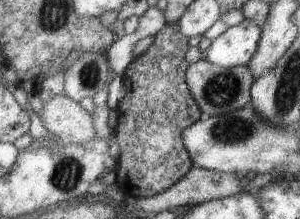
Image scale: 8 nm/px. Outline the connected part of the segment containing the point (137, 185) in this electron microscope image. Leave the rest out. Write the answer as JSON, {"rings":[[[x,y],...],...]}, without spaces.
{"rings":[[[166,22],[166,25],[154,34],[154,39],[148,49],[141,55],[132,58],[122,73],[124,95],[115,108],[117,125],[114,136],[119,148],[115,164],[115,185],[124,196],[150,197],[150,195],[156,195],[156,193],[168,189],[172,183],[176,183],[192,167],[181,135],[182,129],[186,129],[188,125],[192,125],[194,121],[198,120],[201,111],[186,87],[185,71],[189,63],[184,59],[184,53],[188,47],[188,38],[180,33],[178,23]]]}

